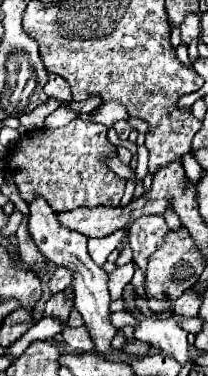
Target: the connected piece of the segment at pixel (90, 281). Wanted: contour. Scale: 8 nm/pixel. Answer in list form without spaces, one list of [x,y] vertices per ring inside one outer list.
[[[36,198],[32,204],[30,204],[30,220],[28,220],[28,230],[30,230],[30,236],[32,240],[36,242],[38,250],[50,260],[54,262],[56,266],[64,266],[72,272],[74,280],[72,280],[72,286],[74,286],[74,308],[82,314],[84,322],[86,322],[86,328],[90,330],[90,336],[96,344],[96,350],[100,354],[110,354],[112,352],[112,346],[110,346],[110,340],[114,338],[116,334],[116,328],[110,324],[110,294],[108,294],[108,274],[96,266],[92,262],[92,258],[88,256],[88,250],[86,250],[86,236],[84,234],[78,234],[70,228],[62,228],[62,224],[58,222],[56,218],[56,212],[48,206],[48,202],[44,198]]]

